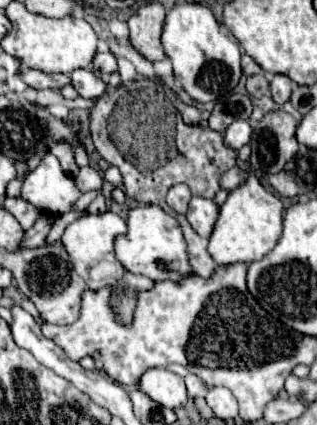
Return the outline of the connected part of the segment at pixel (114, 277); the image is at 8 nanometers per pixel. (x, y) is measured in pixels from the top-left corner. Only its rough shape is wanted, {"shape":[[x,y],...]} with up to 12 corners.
{"shape":[[114,211],[84,213],[62,245],[96,291],[114,285],[116,309],[130,323],[136,291],[122,283],[114,235],[126,221]]}

